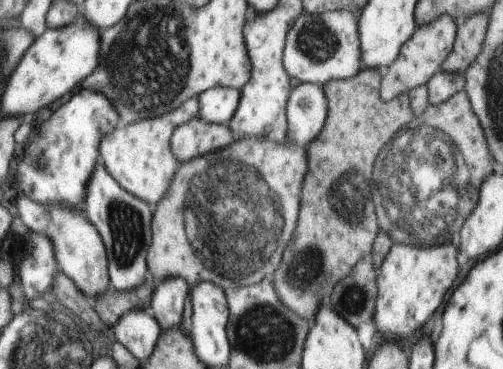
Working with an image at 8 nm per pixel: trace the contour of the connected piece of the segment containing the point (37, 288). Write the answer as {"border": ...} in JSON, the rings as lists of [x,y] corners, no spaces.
{"border":[[[33,232],[28,241],[31,241],[33,249],[31,253],[26,253],[20,265],[21,284],[26,298],[24,308],[45,291],[53,291],[55,275],[61,272],[53,241],[45,233]]]}

